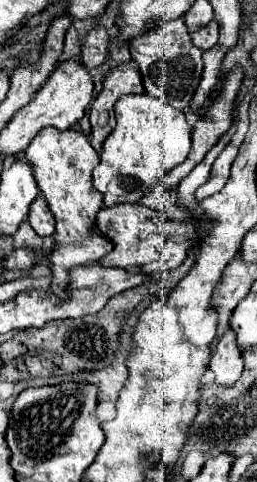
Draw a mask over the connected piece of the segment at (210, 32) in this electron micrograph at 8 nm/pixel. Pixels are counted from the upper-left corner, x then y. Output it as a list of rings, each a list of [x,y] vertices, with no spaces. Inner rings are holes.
[[[212,21],[212,23],[208,23],[204,29],[192,33],[192,43],[194,43],[198,49],[202,49],[202,51],[212,49],[212,47],[218,43],[218,23]]]

